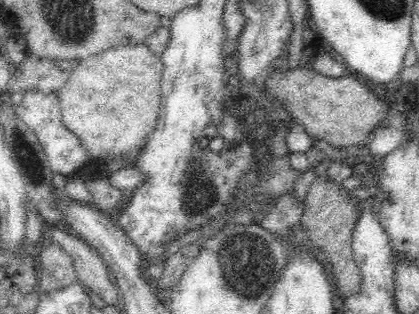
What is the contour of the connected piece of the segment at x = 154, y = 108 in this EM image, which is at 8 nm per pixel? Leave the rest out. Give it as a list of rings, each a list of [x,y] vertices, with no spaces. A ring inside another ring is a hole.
[[[144,43],[104,49],[104,51],[83,60],[81,67],[71,71],[70,79],[58,93],[61,120],[66,129],[74,133],[83,143],[92,158],[110,161],[110,159],[126,156],[127,153],[132,153],[136,147],[142,147],[144,139],[156,127],[161,109],[162,72],[161,57],[152,53]]]

